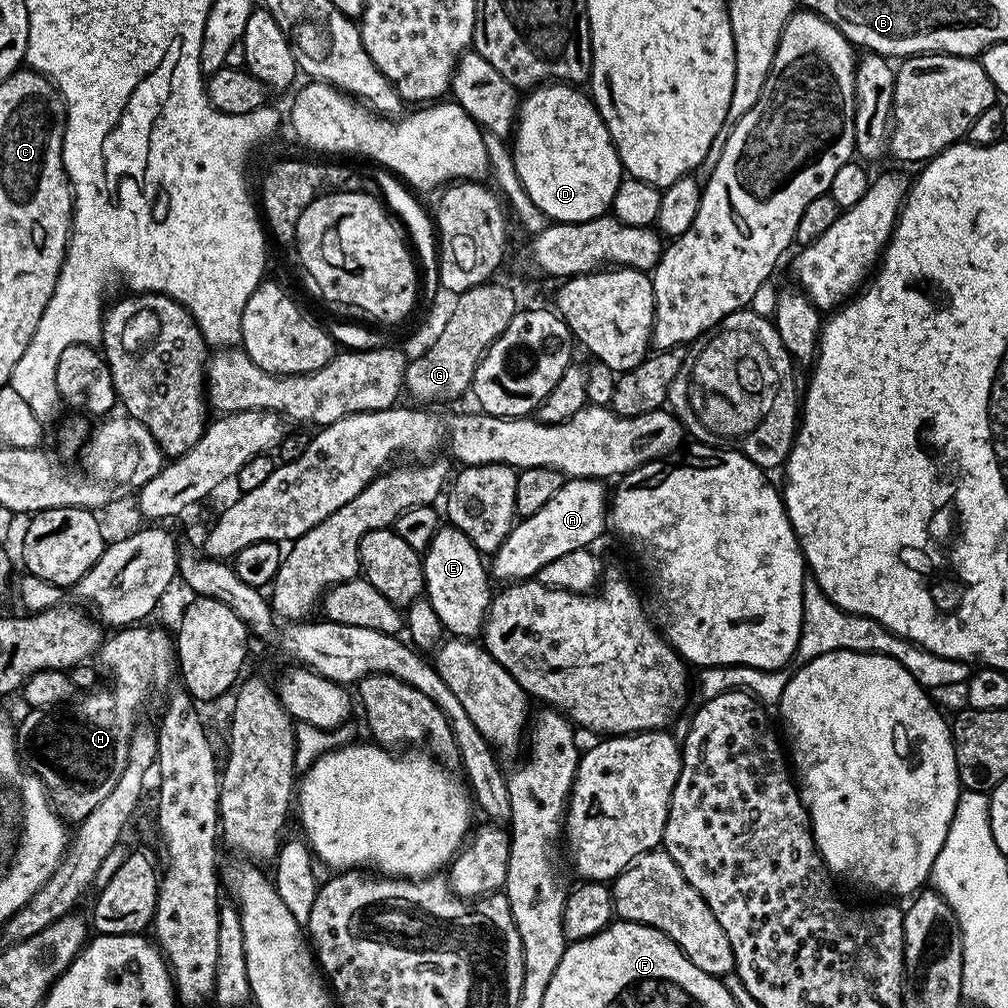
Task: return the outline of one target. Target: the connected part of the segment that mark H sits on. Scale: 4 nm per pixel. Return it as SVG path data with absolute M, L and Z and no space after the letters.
M125 626L119 630L113 631L111 633L113 636L110 637L109 640L107 637L107 639L105 639L103 643L101 643L98 649L98 661L100 660L101 666L104 668L108 668L109 674L113 676L112 685L110 685L109 688L100 688L97 690L97 692L92 692L89 694L89 696L82 697L80 701L78 701L79 699L77 699L75 703L73 703L71 706L53 706L51 708L28 708L27 711L25 711L26 714L24 716L24 721L22 721L21 724L18 724L18 727L16 728L16 750L22 761L23 767L27 769L27 771L31 772L32 775L38 777L38 779L44 783L44 788L48 792L48 799L53 809L59 812L61 817L63 817L65 821L71 822L71 820L73 820L73 822L79 822L81 820L84 820L86 818L86 814L90 814L90 810L94 810L94 806L98 806L98 802L102 802L102 798L106 798L106 794L110 794L110 790L114 790L114 785L117 784L118 778L122 778L122 770L126 770L126 758L130 754L130 742L132 741L132 736L134 735L134 733L138 731L138 724L136 724L136 715L138 715L139 712L143 710L144 703L146 703L147 700L151 698L152 688L166 687L167 684L171 682L172 676L174 680L174 673L177 671L177 668L178 668L178 661L176 659L176 646L175 646L173 637L171 635L167 636L167 634L164 633L163 630L160 628L148 629L144 627L148 627L148 626Z

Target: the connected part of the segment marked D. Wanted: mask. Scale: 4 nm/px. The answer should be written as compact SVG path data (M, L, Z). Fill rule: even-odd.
M549 82L541 87L531 89L520 101L520 110L516 117L516 127L514 129L516 148L514 144L514 147L511 149L512 161L516 164L518 178L522 178L522 186L526 186L526 194L530 194L534 206L538 206L538 210L542 210L547 214L549 221L559 222L561 224L586 222L587 220L593 220L594 218L605 215L612 207L612 199L622 179L620 159L616 153L616 148L612 145L612 139L608 133L607 126L604 125L604 119L601 118L600 111L593 104L591 95L584 93L583 96L580 91L581 89L579 87L567 82Z

